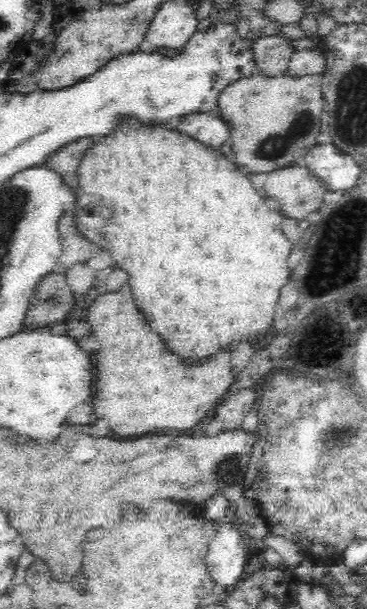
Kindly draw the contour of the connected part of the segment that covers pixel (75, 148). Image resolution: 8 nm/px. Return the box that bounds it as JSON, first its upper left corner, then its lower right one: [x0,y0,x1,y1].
[43,137,93,190]

